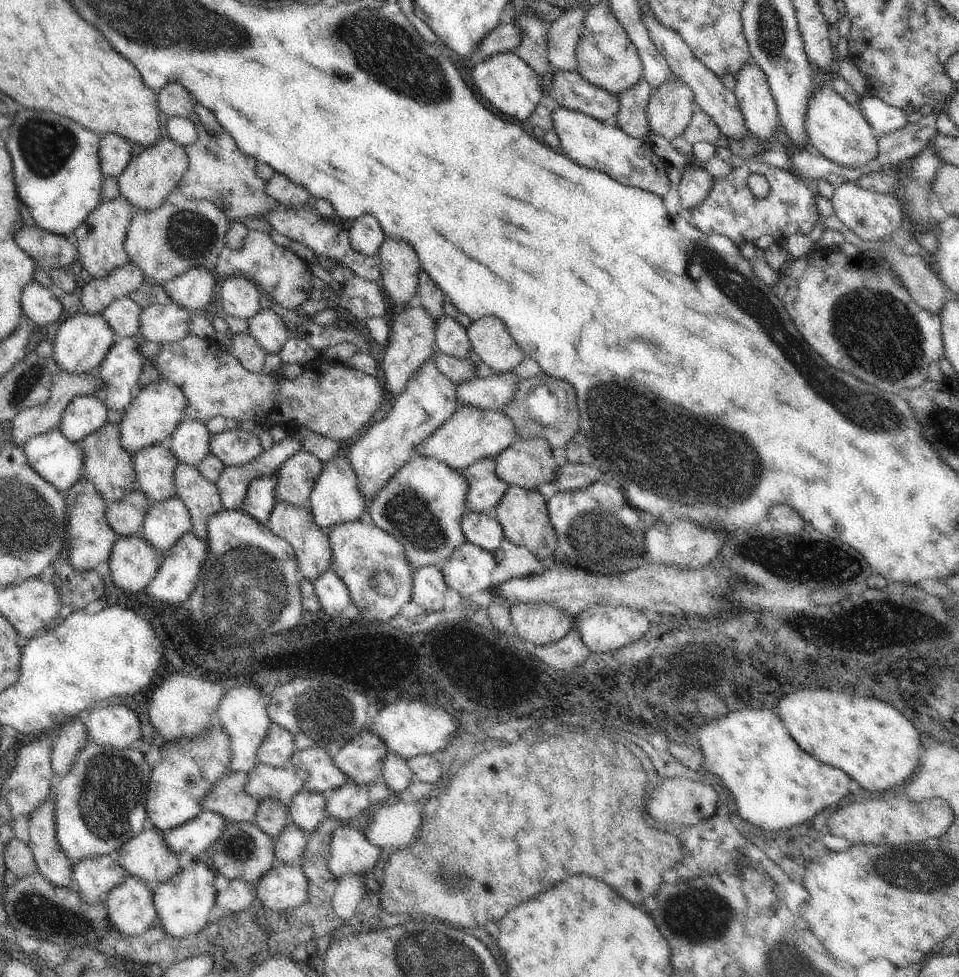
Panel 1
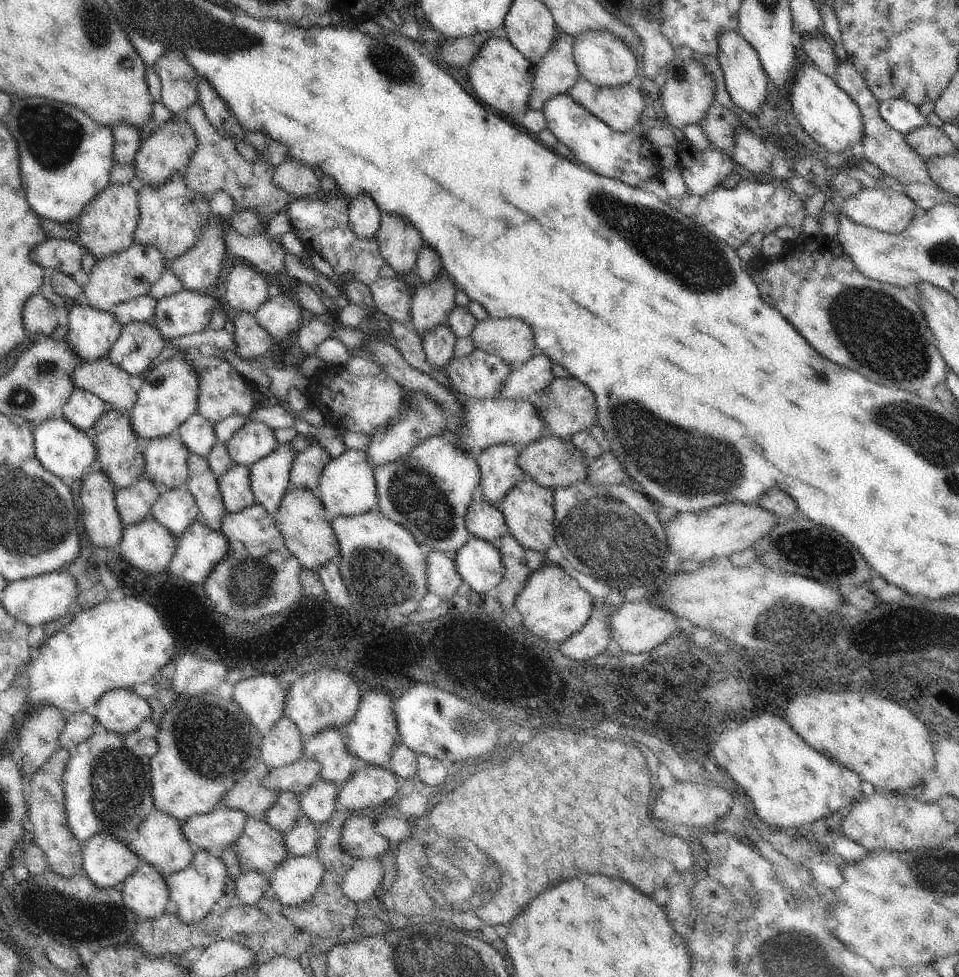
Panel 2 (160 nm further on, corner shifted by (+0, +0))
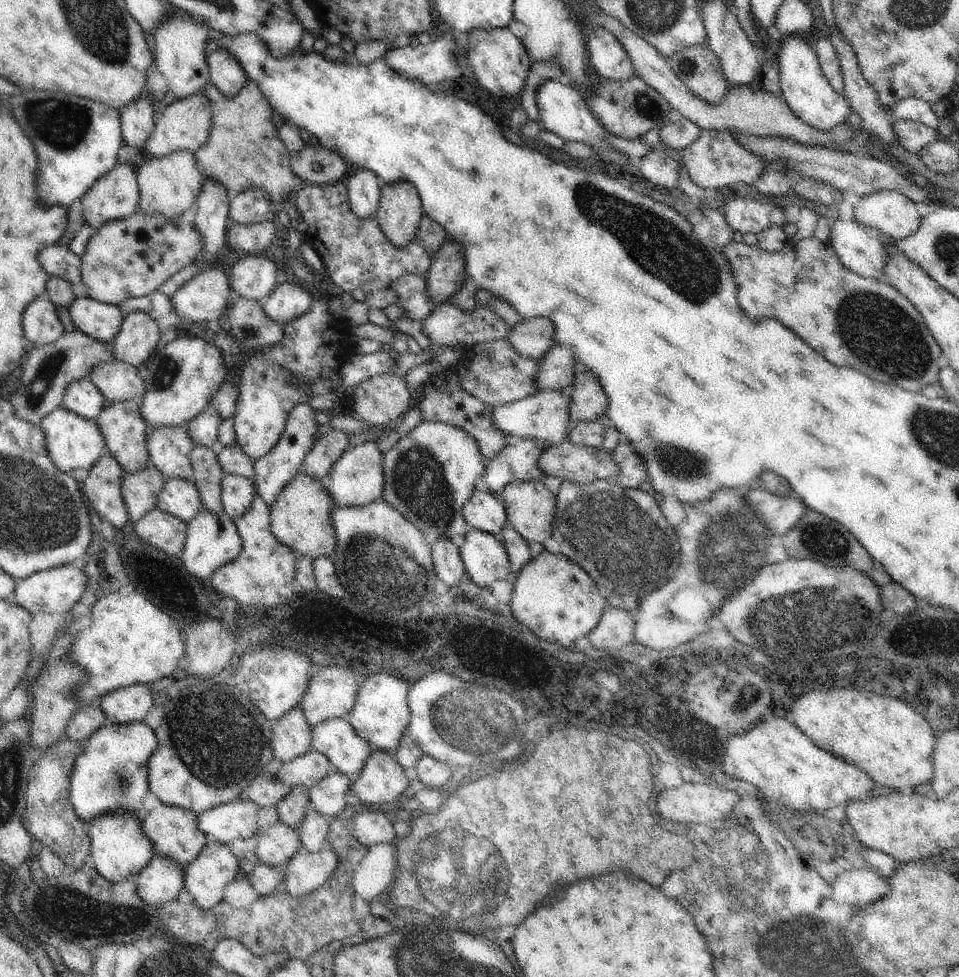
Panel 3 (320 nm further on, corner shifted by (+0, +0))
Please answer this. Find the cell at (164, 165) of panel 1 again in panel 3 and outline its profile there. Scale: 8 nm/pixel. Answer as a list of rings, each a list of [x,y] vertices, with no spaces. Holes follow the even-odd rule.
[[[204,90],[183,99],[176,99],[168,105],[162,116],[155,121],[154,132],[145,142],[144,150],[147,156],[163,157],[181,150],[195,153],[206,144],[211,129],[211,102]]]

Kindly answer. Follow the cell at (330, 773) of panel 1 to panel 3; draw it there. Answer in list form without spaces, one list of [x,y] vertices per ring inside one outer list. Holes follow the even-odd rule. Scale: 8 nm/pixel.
[[[332,717],[313,728],[311,748],[328,757],[333,772],[357,777],[373,753],[371,744],[361,737],[348,717]]]

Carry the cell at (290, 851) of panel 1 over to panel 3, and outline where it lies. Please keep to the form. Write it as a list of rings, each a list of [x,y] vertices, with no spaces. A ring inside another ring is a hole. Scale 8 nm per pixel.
[[[310,807],[298,829],[303,844],[302,850],[310,852],[323,850],[327,846],[329,824],[329,818]]]

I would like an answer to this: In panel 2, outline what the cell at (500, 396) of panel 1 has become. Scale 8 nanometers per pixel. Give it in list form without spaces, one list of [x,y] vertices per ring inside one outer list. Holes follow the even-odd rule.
[[[542,352],[532,357],[522,368],[515,371],[506,381],[499,395],[502,399],[524,400],[532,395],[546,392],[555,377],[552,374],[553,362]]]

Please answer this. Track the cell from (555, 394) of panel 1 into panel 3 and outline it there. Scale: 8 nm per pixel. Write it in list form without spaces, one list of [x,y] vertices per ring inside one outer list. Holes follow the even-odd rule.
[[[590,369],[576,374],[572,388],[567,391],[572,399],[569,410],[570,430],[579,422],[596,420],[607,411],[607,392]]]

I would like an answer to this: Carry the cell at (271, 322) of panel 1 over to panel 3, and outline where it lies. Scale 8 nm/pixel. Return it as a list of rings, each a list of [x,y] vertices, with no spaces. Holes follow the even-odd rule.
[[[288,281],[278,284],[269,297],[263,301],[264,312],[272,319],[286,326],[287,322],[304,314],[313,301],[310,291]]]

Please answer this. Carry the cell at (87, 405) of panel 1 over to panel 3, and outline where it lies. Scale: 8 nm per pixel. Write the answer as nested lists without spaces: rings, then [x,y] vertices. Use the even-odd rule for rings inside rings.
[[[86,377],[66,387],[61,406],[85,419],[97,419],[105,409],[104,398],[98,387]]]

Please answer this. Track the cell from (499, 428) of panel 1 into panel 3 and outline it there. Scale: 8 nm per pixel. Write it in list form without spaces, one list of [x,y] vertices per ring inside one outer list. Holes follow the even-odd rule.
[[[542,391],[512,404],[495,406],[493,421],[506,436],[515,439],[534,439],[540,446],[562,443],[569,436],[569,410],[571,396],[568,391]]]

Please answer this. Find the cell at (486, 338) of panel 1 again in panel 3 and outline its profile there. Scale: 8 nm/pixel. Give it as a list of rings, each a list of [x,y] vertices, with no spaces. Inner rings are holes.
[[[548,318],[522,320],[511,328],[507,338],[510,344],[525,357],[540,361],[557,344],[554,338],[554,324]]]

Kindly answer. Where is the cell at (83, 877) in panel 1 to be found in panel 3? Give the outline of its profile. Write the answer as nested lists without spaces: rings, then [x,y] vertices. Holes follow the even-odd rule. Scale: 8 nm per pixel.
[[[128,809],[105,812],[91,822],[89,830],[91,853],[89,862],[106,880],[120,882],[138,874],[154,856],[151,838],[143,831],[143,819]]]

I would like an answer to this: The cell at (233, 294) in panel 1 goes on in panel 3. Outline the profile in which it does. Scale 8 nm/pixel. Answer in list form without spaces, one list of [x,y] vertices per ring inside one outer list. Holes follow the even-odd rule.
[[[266,254],[241,255],[230,276],[234,296],[263,302],[278,285],[276,270],[276,264]]]

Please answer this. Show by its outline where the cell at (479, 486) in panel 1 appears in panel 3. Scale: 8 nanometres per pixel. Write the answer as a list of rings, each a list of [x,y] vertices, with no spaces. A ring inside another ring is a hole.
[[[515,439],[510,445],[506,445],[490,462],[486,463],[482,478],[489,486],[489,490],[496,494],[501,493],[507,484],[516,481],[546,480],[548,476],[539,465],[539,458],[545,450],[546,446],[540,446],[534,439]]]

